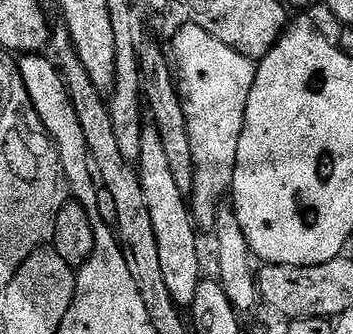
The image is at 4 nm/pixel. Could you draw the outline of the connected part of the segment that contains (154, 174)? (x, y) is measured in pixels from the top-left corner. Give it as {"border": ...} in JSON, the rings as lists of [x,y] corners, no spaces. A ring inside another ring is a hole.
{"border":[[[154,125],[143,127],[141,136],[141,156],[137,163],[141,192],[145,192],[145,201],[149,207],[149,217],[153,219],[153,236],[157,236],[157,249],[161,256],[165,285],[169,287],[169,296],[180,308],[190,308],[193,295],[201,281],[199,275],[199,242],[195,239],[197,227],[191,218],[188,199],[177,188],[173,171],[169,168],[165,148],[161,144],[161,136]]]}

